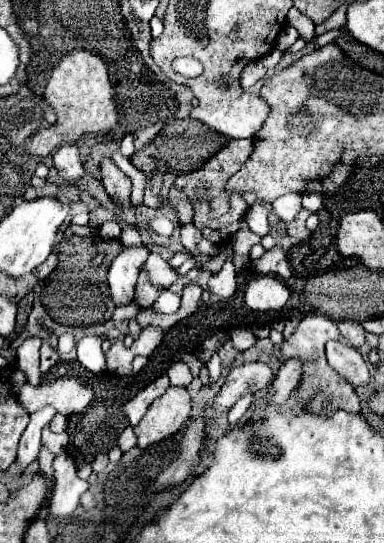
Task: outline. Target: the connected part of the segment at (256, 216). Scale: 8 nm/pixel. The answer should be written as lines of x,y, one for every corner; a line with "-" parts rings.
252,204
244,216
248,228
256,232
258,236
266,236
270,226
268,226
268,208
264,204

